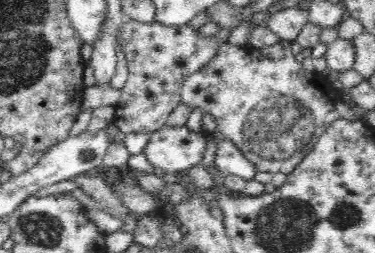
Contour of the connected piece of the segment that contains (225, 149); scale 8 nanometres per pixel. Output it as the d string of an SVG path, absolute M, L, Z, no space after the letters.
M226 138L217 146L215 164L223 176L235 175L247 181L254 179L258 172L255 163L250 162L245 154Z

